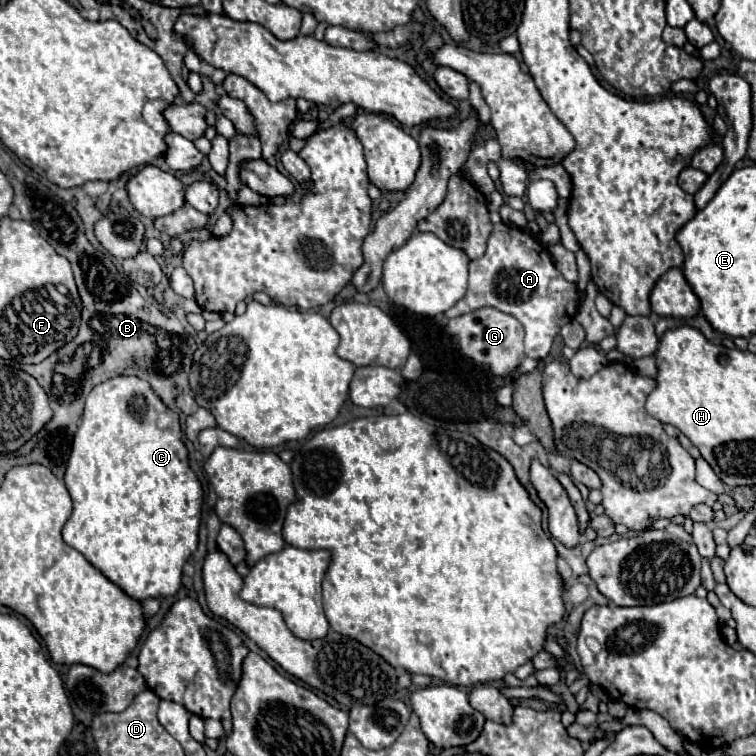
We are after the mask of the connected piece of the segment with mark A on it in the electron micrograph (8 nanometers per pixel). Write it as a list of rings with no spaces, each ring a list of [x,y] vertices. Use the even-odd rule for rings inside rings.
[[[497,223],[489,235],[485,255],[469,263],[469,287],[465,297],[443,315],[453,319],[481,307],[497,307],[499,311],[513,315],[525,327],[525,355],[531,359],[545,359],[553,339],[559,335],[561,327],[571,321],[579,307],[579,289],[555,269],[549,251],[535,241],[531,233]],[[501,275],[507,275],[509,281],[505,293],[497,293],[497,281]]]

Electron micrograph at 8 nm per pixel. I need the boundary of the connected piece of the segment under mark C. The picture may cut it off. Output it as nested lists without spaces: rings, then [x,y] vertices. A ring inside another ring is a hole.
[[[119,375],[99,383],[87,395],[83,421],[73,437],[67,461],[65,485],[73,499],[73,513],[63,527],[63,541],[67,545],[81,551],[89,563],[137,601],[177,593],[183,565],[197,549],[203,491],[189,467],[187,447],[181,441],[179,415],[161,403],[145,379]],[[163,411],[173,417],[173,425],[167,429],[157,427],[157,415]]]

